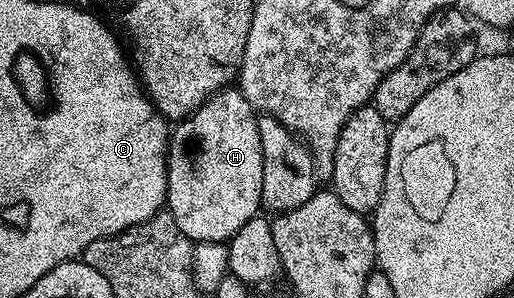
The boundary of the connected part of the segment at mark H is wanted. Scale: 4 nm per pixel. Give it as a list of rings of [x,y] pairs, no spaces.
[[[230,86],[209,97],[186,120],[172,129],[169,155],[165,158],[167,178],[167,211],[175,218],[175,226],[188,240],[198,244],[225,244],[252,216],[262,211],[263,146],[259,146],[258,113],[236,87]]]

